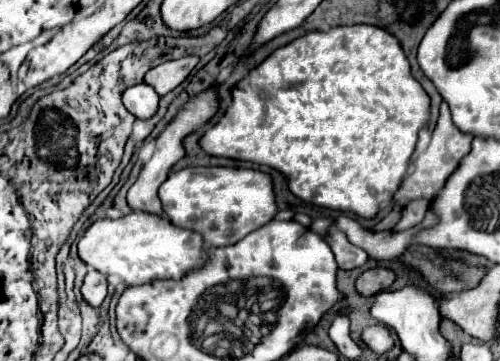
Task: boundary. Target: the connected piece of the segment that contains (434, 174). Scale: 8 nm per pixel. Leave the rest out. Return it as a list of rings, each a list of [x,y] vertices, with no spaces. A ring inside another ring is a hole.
[[[443,102],[443,104],[441,104],[441,116],[439,116],[439,122],[437,122],[437,126],[435,126],[433,138],[431,138],[431,133],[428,129],[422,129],[421,132],[419,132],[419,140],[416,144],[415,152],[411,158],[407,174],[403,179],[403,181],[405,179],[407,180],[401,184],[399,192],[395,194],[395,202],[397,202],[397,204],[407,204],[407,202],[417,200],[417,198],[429,200],[429,198],[433,196],[433,192],[437,192],[437,188],[441,188],[441,184],[445,184],[447,176],[451,174],[449,170],[443,170],[443,164],[459,164],[459,160],[469,152],[471,140],[473,140],[471,136],[465,136],[463,132],[459,132],[459,128],[453,124],[451,114],[449,114],[449,108],[447,108],[447,104]]]

